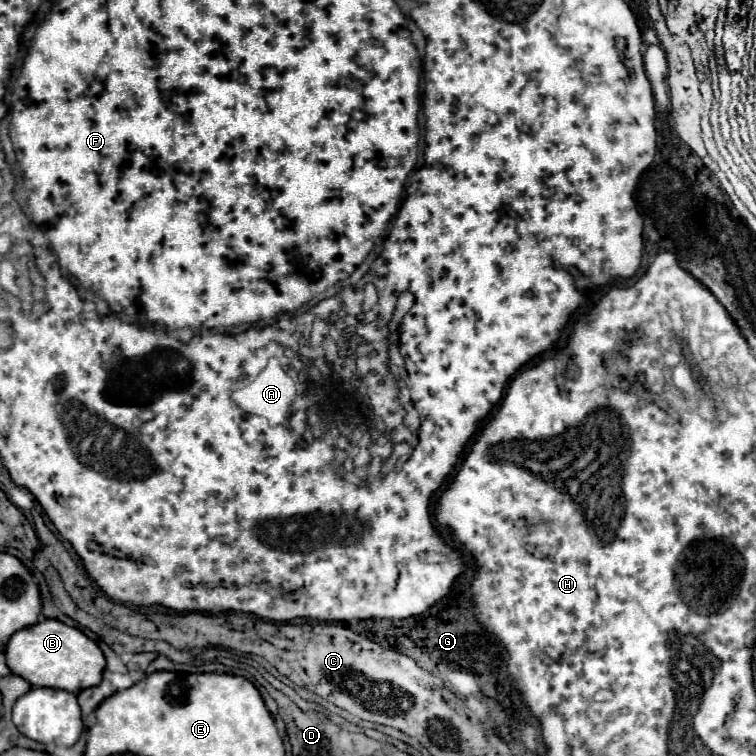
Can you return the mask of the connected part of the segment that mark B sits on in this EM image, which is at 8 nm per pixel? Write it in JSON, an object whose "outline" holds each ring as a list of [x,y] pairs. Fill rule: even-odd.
{"outline":[[[43,619],[41,623],[17,631],[5,647],[5,657],[9,669],[27,679],[33,687],[51,687],[71,693],[99,685],[105,669],[105,657],[99,645],[77,627],[69,627],[57,619]]]}

